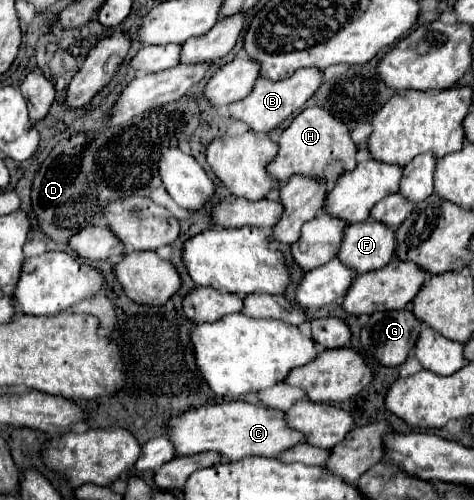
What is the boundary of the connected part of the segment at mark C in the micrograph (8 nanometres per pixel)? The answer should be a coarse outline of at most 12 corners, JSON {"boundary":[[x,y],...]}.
{"boundary":[[205,405],[169,423],[179,455],[277,457],[301,439],[285,411]]}

